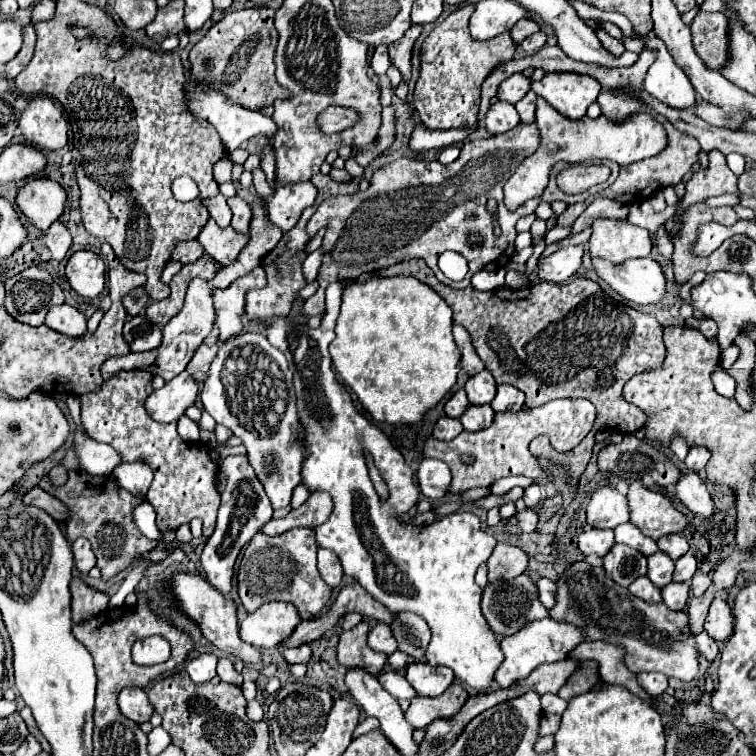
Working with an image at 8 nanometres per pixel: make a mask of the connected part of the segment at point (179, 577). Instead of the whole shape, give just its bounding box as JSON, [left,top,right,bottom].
[172,573,262,663]

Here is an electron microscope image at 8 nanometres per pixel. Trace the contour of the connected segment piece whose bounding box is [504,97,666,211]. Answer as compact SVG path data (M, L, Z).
M538 97L536 125L540 129L538 151L534 155L526 157L518 165L516 173L504 185L504 205L508 207L508 211L518 209L524 201L528 201L532 197L540 197L548 185L550 169L558 161L582 163L588 159L610 159L610 161L616 161L618 165L630 165L634 161L660 153L666 145L664 127L648 113L638 113L638 115L630 117L628 121L620 121L620 123L610 123L602 115L598 119L582 117L578 121L572 121L572 119L566 119L564 115L556 113L556 109L552 109L546 101L542 101Z

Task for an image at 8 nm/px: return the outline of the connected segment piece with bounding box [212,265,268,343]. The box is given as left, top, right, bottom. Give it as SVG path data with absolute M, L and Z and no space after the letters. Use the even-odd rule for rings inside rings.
M258 265L248 275L238 277L232 281L226 289L214 289L214 309L216 309L216 329L218 329L218 341L226 343L230 337L236 337L244 329L244 305L246 305L246 293L256 287L266 287L266 275L264 269Z

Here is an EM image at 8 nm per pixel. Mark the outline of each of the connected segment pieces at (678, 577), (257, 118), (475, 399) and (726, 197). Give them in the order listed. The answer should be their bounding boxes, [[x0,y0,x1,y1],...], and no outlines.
[[674,553,696,581],[186,83,278,153],[464,369,496,405],[705,194,740,207]]

